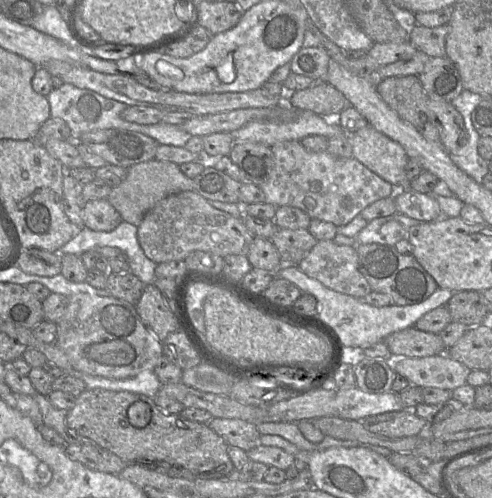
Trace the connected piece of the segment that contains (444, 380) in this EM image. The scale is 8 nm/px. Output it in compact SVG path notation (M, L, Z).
M447 350L444 354L437 354L428 357L407 357L394 356L392 369L396 374L404 376L410 384L417 387L434 387L443 390L453 391L454 389L466 384L470 369L464 364L452 359Z

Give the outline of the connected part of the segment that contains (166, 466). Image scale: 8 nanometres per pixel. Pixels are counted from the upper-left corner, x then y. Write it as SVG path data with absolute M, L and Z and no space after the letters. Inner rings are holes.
M86 389L67 411L66 422L78 435L90 439L94 445L115 454L127 464L144 465L170 477L195 481L227 478L235 472L228 455L228 444L208 423L165 413L153 398L144 394Z

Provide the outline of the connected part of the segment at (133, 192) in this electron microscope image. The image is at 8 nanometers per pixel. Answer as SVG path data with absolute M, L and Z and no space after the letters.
M153 159L129 167L124 180L111 188L107 200L119 212L122 221L139 226L145 214L166 196L194 190L194 180L184 175L179 165Z

